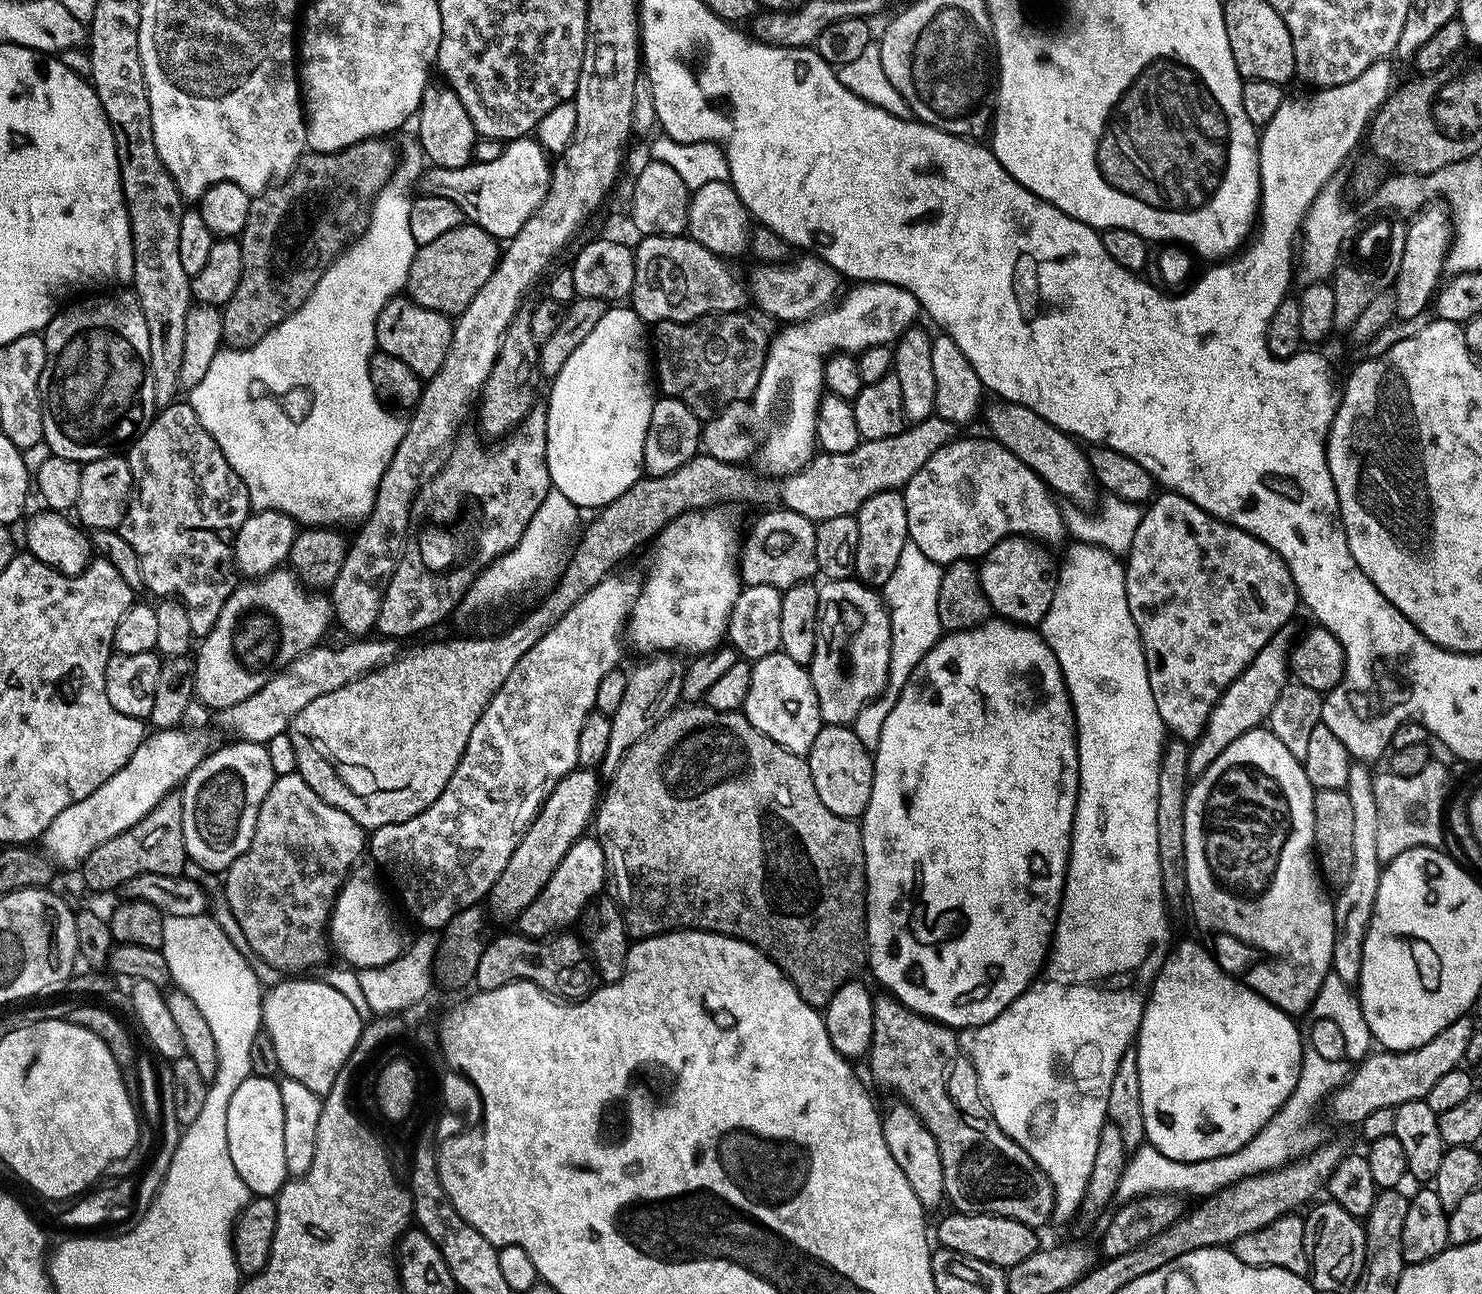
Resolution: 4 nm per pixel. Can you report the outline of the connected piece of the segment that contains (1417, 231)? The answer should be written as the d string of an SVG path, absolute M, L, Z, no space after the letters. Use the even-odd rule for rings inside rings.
M1439 203L1431 204L1419 209L1414 216L1416 221L1406 227L1406 246L1402 250L1402 262L1398 264L1396 283L1391 289L1394 294L1396 320L1400 322L1416 320L1427 308L1429 311L1446 272L1444 263L1452 246L1454 225L1447 207Z

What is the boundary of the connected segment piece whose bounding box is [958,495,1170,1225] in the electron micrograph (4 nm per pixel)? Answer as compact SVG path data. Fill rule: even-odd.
M1107 495L1101 501L1102 511L1088 514L1078 506L1063 509L1065 531L1067 535L1088 544L1076 544L1064 556L1063 564L1058 570L1058 583L1054 590L1054 598L1050 602L1050 610L1039 622L1038 631L1044 641L1054 650L1058 658L1058 666L1064 675L1064 685L1068 687L1068 696L1076 714L1076 745L1078 746L1078 762L1080 763L1080 789L1076 795L1076 817L1072 823L1072 849L1068 855L1068 873L1064 879L1064 897L1060 899L1060 913L1056 915L1056 930L1052 934L1052 943L1048 949L1048 958L1040 975L1032 981L1032 985L1017 1000L1010 1002L998 1018L986 1022L977 1028L959 1029L958 1039L961 1053L972 1063L976 1071L976 1080L980 1083L980 1092L988 1103L990 1119L1007 1134L1012 1141L1050 1178L1056 1191L1056 1205L1052 1211L1051 1223L1064 1224L1072 1215L1081 1211L1081 1204L1087 1192L1087 1182L1094 1165L1097 1153L1099 1132L1102 1130L1108 1115L1108 1099L1110 1098L1110 1082L1114 1079L1114 1070L1122 1054L1133 1047L1136 1033L1140 1031L1142 1014L1152 991L1152 983L1164 965L1164 959L1170 951L1168 944L1168 912L1164 891L1162 890L1162 866L1158 862L1158 770L1160 759L1166 743L1166 729L1158 714L1158 706L1154 706L1154 694L1150 690L1148 663L1144 657L1144 647L1138 634L1138 626L1134 626L1134 618L1130 614L1130 606L1126 602L1126 582L1124 581L1125 561L1115 554L1127 555L1133 545L1135 531L1143 516L1143 509L1129 500L1118 499Z

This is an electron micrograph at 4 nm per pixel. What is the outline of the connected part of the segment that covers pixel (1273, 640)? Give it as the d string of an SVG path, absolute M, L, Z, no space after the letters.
M1289 622L1279 628L1266 642L1266 646L1254 654L1246 670L1242 670L1242 674L1238 674L1238 678L1226 686L1214 710L1210 710L1210 718L1202 734L1197 740L1191 741L1188 753L1189 777L1200 776L1210 766L1210 762L1214 762L1214 758L1218 758L1218 754L1230 746L1230 742L1242 738L1242 734L1261 727L1267 721L1270 710L1274 710L1274 702L1278 702L1278 694L1282 694L1284 687L1290 683L1290 653L1298 636L1294 625Z

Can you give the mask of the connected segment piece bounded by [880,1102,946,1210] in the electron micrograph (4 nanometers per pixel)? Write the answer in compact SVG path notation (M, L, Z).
M895 1102L888 1109L883 1109L880 1117L882 1134L886 1138L886 1147L890 1149L890 1155L902 1174L906 1174L906 1182L910 1182L910 1190L922 1202L925 1210L932 1210L941 1203L945 1203L944 1187L946 1186L946 1174L942 1174L942 1154L938 1154L938 1142L934 1142L934 1134L926 1130L926 1126L918 1118L918 1114L903 1102Z

